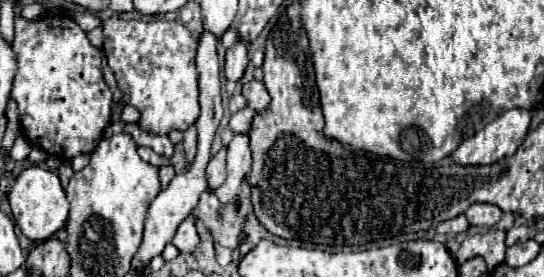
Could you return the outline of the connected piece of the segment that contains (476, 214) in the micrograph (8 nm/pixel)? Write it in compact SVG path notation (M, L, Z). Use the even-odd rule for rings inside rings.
M472 204L466 210L466 218L474 226L494 226L502 218L502 210L494 204Z

